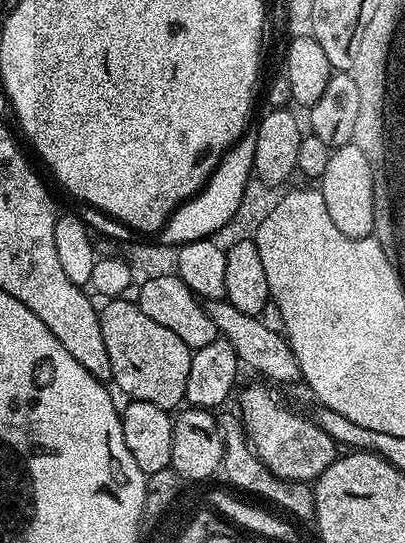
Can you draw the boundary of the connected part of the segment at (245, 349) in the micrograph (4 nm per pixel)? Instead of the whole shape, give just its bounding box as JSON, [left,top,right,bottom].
[205,299,299,385]

